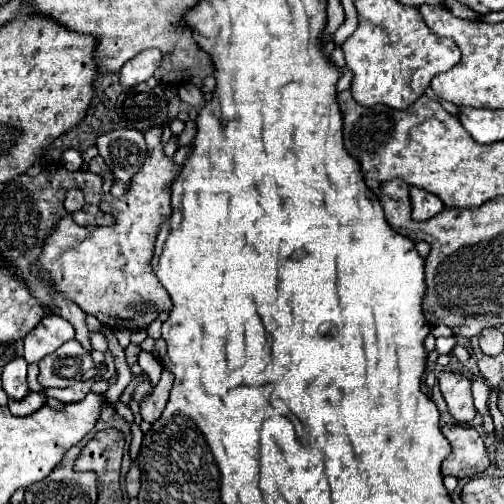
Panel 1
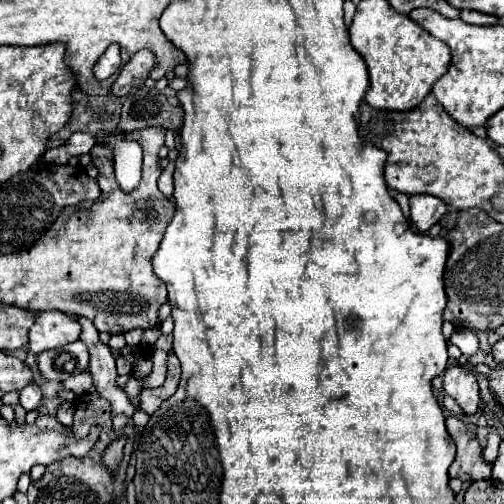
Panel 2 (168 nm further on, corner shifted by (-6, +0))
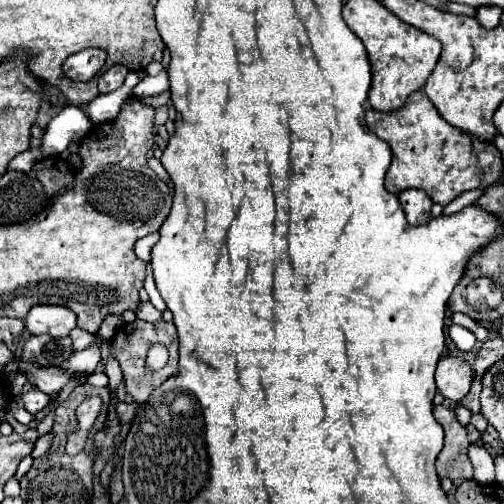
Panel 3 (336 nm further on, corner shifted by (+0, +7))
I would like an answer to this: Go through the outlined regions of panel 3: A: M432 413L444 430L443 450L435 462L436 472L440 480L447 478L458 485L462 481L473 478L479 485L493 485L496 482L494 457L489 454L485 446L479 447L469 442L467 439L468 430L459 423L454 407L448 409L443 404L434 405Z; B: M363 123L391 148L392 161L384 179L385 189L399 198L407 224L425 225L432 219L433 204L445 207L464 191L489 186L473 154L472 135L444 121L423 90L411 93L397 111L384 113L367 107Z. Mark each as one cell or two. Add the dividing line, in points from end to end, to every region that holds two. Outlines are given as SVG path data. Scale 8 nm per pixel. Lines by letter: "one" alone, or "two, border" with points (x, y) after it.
A: two, border (472, 444), (467, 450), (467, 455), (472, 466), (473, 477)
B: two, border (396, 195), (401, 190), (407, 188), (419, 188), (433, 203)

